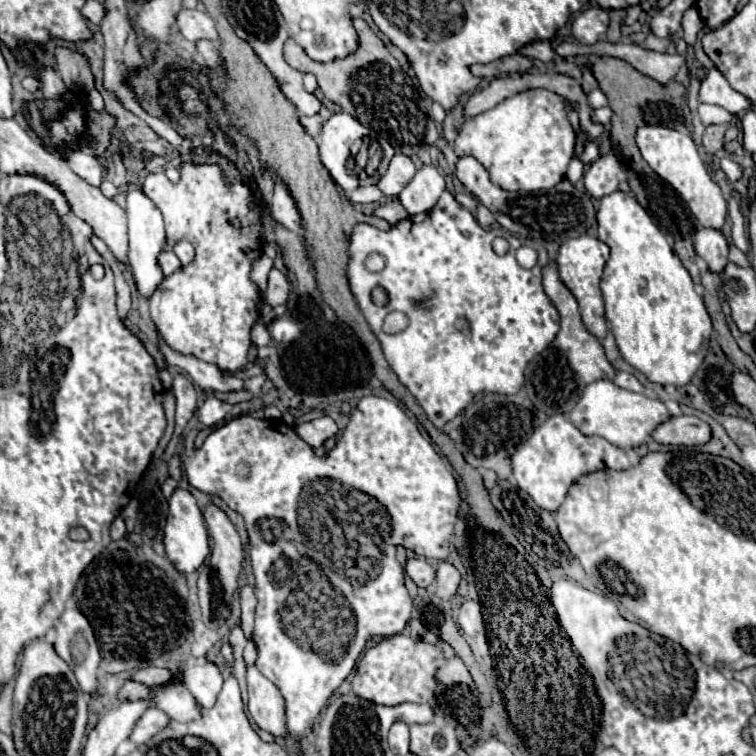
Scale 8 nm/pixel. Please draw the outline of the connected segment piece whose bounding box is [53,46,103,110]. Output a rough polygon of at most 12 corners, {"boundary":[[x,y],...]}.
{"boundary":[[65,46],[53,50],[55,70],[67,88],[89,94],[89,108],[101,110],[101,94],[89,58]]}

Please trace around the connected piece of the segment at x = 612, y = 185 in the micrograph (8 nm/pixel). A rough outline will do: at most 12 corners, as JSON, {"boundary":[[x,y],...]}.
{"boundary":[[609,152],[589,166],[583,184],[593,198],[619,188],[623,166]]}

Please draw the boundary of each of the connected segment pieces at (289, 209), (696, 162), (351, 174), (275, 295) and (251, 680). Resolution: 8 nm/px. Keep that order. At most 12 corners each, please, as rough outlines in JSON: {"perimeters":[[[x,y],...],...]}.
{"perimeters":[[[275,180],[271,218],[291,232],[301,218],[287,186]],[[637,128],[645,162],[705,228],[727,202],[689,134]],[[333,114],[319,136],[319,156],[331,178],[353,190],[373,184],[351,158],[369,130],[353,116]],[[273,268],[269,276],[267,302],[287,304],[289,280]],[[247,666],[249,712],[255,724],[287,738],[279,688]]]}

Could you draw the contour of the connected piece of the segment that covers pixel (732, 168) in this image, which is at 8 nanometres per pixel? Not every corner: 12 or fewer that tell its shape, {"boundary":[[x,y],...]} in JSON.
{"boundary":[[728,158],[720,167],[730,181],[738,181],[742,167]]}

